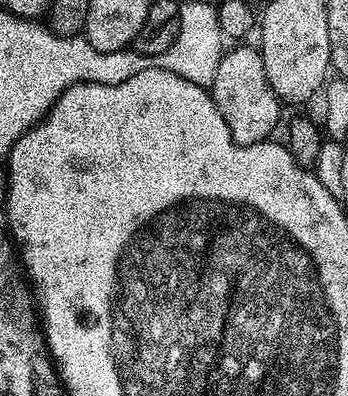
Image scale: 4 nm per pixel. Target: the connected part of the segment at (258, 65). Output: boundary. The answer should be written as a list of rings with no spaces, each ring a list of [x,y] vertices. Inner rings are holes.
[[[238,44],[238,49],[230,48],[222,53],[211,88],[215,107],[219,107],[219,115],[223,115],[223,123],[227,123],[227,131],[231,131],[231,139],[236,145],[254,145],[269,140],[275,123],[283,119],[283,105],[275,91],[271,91],[271,83],[267,83],[260,48],[253,46],[252,49],[245,44]]]

